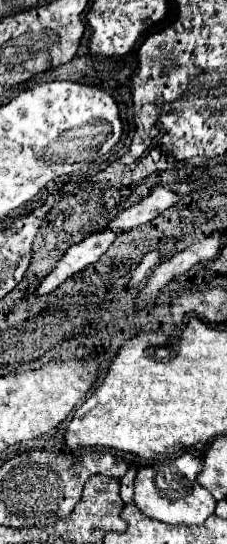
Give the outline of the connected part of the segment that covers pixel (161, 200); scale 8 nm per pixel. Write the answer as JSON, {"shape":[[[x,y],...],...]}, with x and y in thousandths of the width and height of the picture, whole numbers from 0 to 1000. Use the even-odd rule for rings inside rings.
{"shape":[[[692,340],[665,347],[656,358],[639,358],[612,373],[595,373],[586,381],[551,384],[542,392],[524,392],[498,406],[480,406],[480,417],[498,425],[568,425],[604,414],[656,410],[665,403],[683,403],[709,388],[744,384],[753,377],[771,377],[789,369],[789,358],[771,358],[762,351]]]}

